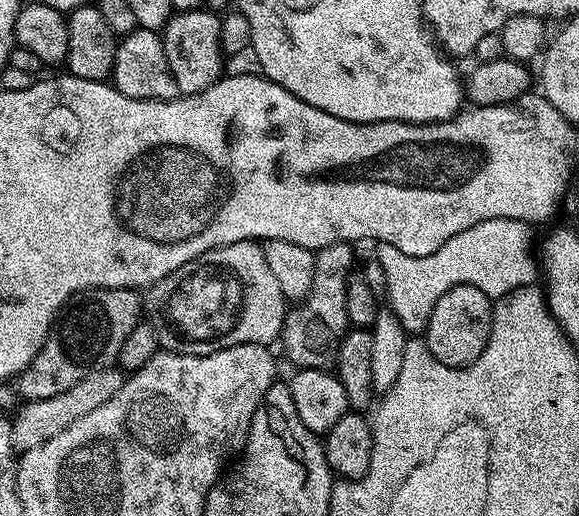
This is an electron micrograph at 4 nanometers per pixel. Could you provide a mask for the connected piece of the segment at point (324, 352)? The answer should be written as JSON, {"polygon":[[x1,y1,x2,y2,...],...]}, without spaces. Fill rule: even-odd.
{"polygon":[[335,243,322,247,315,252,314,281,310,293,295,304,296,307,284,316,282,332,282,355,293,363,293,368,327,368,335,360,340,341,349,330,350,324,346,313,346,285,349,275,353,274,353,248,346,243]]}

